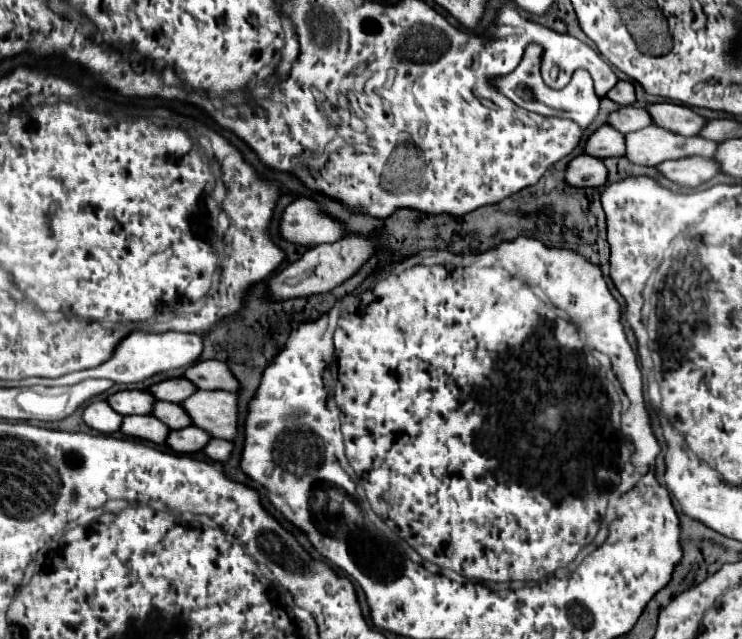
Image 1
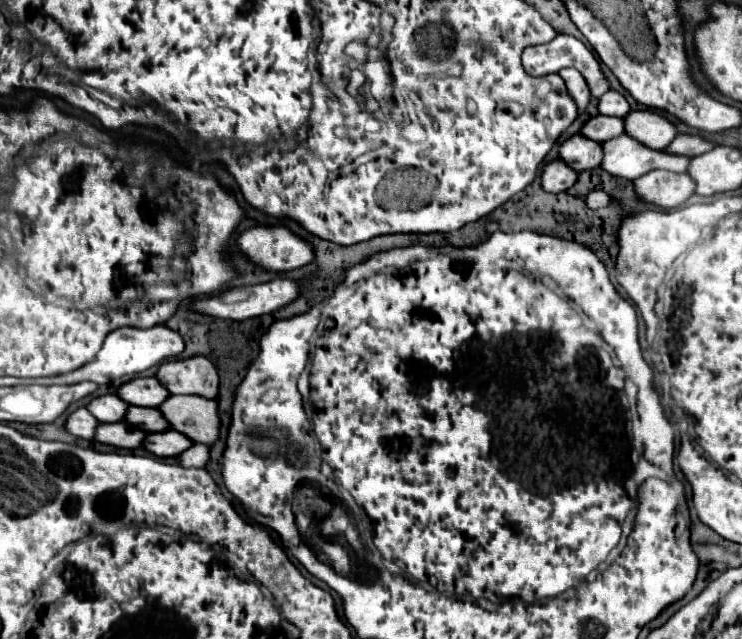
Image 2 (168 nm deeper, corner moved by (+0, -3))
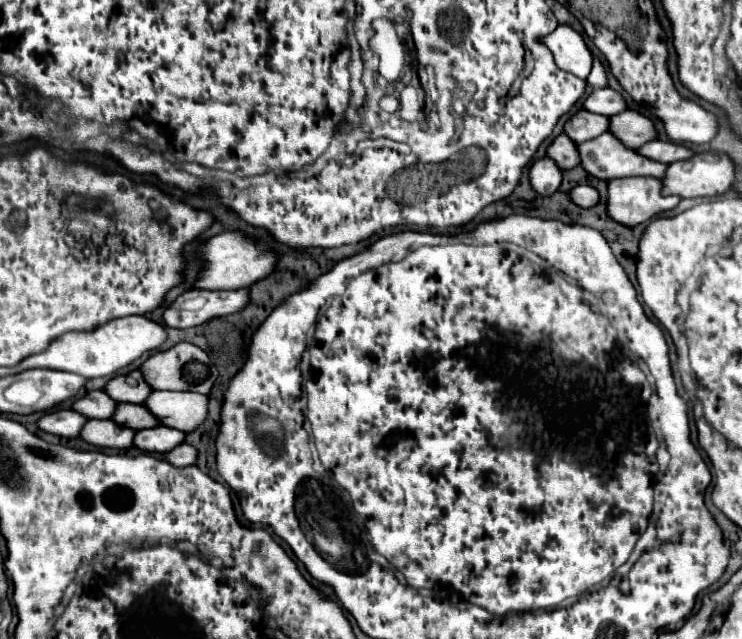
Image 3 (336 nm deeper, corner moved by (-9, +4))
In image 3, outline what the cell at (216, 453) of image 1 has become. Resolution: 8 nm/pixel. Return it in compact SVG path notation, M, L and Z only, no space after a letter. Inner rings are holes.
M182 443L180 447L176 447L176 449L172 449L170 453L166 453L164 457L166 457L170 463L174 463L176 467L186 467L186 465L194 465L194 463L196 463L198 453L196 453L196 449L192 449L192 445Z

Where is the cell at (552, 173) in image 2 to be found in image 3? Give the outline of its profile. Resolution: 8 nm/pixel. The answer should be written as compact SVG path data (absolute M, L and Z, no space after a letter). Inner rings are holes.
M538 159L530 167L530 183L538 195L552 195L562 185L562 169L550 159Z

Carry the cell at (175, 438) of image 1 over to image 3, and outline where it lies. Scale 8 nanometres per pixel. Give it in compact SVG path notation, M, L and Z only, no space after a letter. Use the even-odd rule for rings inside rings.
M158 425L152 429L142 429L134 437L134 445L148 453L168 453L174 447L184 443L186 433L180 433L176 429L168 429L166 425Z

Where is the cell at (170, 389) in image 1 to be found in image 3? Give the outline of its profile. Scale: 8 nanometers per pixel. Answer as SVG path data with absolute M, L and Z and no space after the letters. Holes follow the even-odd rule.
M118 375L106 385L106 393L112 395L118 403L144 403L146 397L152 393L152 387L144 379L140 379L138 385L132 387L126 381L126 375Z

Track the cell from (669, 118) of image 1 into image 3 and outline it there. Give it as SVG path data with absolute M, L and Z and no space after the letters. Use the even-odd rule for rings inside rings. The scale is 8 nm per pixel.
M634 109L610 117L610 131L630 149L640 149L640 145L656 139L654 121Z

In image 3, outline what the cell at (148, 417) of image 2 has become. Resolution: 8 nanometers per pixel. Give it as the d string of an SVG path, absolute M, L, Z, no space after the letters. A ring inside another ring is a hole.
M118 403L112 419L116 423L126 425L126 427L136 429L136 431L160 425L160 421L156 421L156 415L150 409L146 409L144 405L134 405L134 403Z

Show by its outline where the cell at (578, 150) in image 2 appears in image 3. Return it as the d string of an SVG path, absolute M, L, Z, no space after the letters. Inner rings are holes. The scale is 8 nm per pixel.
M558 135L548 147L548 157L558 163L560 169L572 169L580 165L580 153L576 153L576 143L566 135Z

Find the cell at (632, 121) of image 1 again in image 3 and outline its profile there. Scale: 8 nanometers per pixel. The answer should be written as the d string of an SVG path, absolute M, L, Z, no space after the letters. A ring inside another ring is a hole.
M578 111L566 125L564 133L570 135L576 143L590 141L592 137L598 137L600 133L608 131L608 117L588 113L588 111Z

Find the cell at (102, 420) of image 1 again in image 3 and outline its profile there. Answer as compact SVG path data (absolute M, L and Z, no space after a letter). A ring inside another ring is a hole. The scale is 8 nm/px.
M66 409L66 411L56 411L42 417L38 421L38 427L46 433L54 433L60 437L76 437L86 425L86 421L88 417L84 417L82 413L76 413L74 409Z

